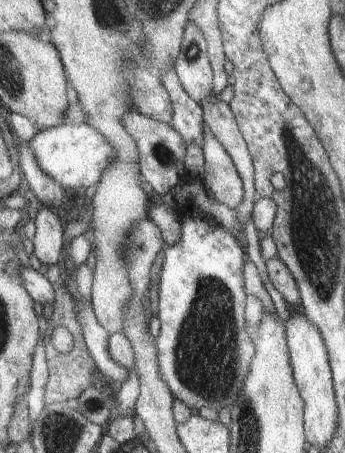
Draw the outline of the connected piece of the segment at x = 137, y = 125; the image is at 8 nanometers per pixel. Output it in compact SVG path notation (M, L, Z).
M131 112L126 115L124 125L130 132L130 135L138 142L140 152L140 168L142 178L149 182L154 190L163 196L173 190L185 178L187 171L185 170L185 156L187 156L187 143L180 136L170 123L164 123L142 115L141 113Z

